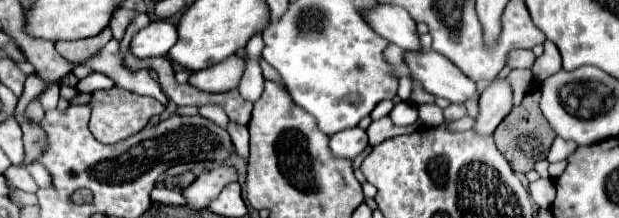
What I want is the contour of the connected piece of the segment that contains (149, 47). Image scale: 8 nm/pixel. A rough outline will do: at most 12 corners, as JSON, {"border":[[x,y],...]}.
{"border":[[156,20],[134,36],[138,58],[166,56],[178,40],[176,26]]}

